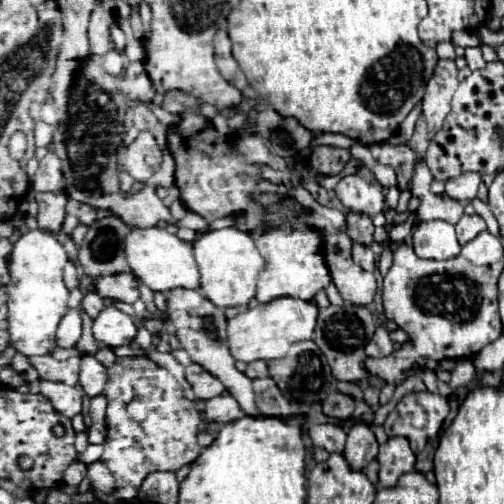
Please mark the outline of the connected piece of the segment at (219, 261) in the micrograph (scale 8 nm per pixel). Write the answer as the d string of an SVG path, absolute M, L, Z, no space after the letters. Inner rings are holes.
M223 228L223 230L211 230L193 242L193 256L199 266L199 290L215 308L237 308L245 306L253 294L255 294L255 282L257 276L265 268L265 260L259 256L259 252L253 246L253 238L237 228Z

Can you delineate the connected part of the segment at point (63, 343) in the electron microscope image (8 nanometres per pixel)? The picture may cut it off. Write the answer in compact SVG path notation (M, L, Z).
M67 310L57 328L57 346L71 350L81 338L81 314L79 310Z

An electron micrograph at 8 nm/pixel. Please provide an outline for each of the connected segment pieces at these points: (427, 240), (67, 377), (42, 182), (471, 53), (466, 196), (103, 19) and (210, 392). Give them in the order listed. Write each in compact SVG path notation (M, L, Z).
M429 220L419 224L413 234L413 248L419 258L431 260L451 260L459 254L455 230L443 220Z
M51 354L29 358L31 368L39 374L41 380L63 382L67 386L79 388L79 356L69 356L65 360L55 360Z
M43 158L39 164L37 174L31 180L31 186L35 192L59 192L63 186L61 166L53 158Z
M469 46L465 48L465 60L467 60L467 68L469 70L477 70L477 68L483 68L485 62L481 58L481 50L479 46Z
M475 172L461 174L461 176L445 182L445 194L453 200L459 200L459 202L471 202L473 198L477 198L479 182L481 182L481 178Z
M95 8L91 14L91 22L89 22L89 42L91 42L91 52L93 56L103 56L109 52L111 48L111 40L109 40L109 26L111 26L113 18L107 10L103 8Z
M195 364L185 368L185 380L191 384L191 390L197 400L211 400L225 392L219 380L215 380L213 376L209 376L205 370L201 370Z

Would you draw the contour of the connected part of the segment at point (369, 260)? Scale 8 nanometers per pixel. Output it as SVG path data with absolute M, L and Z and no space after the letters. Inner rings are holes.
M353 244L351 256L353 256L355 264L359 264L359 268L363 268L363 270L375 270L375 252L369 246L365 246L365 244Z

